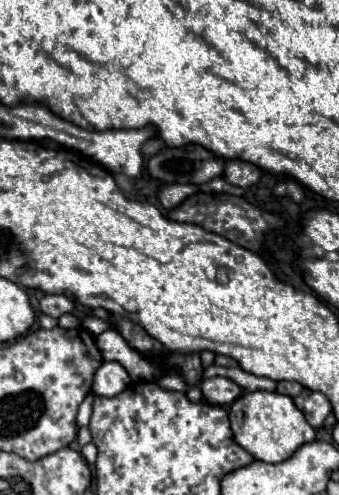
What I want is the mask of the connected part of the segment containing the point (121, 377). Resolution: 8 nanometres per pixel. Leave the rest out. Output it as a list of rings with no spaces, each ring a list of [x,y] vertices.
[[[102,362],[94,374],[92,392],[96,396],[116,396],[130,386],[130,376],[120,362]]]

